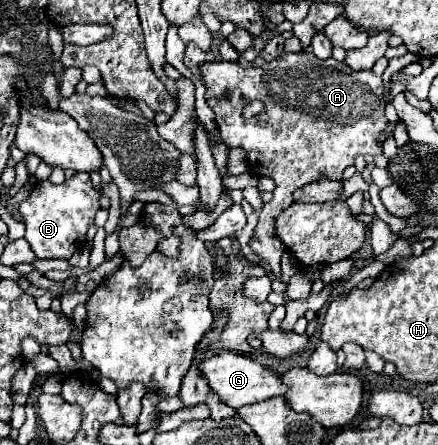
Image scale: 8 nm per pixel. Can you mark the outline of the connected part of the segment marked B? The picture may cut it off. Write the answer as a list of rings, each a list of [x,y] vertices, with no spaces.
[[[75,173],[61,185],[53,185],[51,181],[39,181],[39,185],[35,183],[29,197],[19,203],[17,213],[23,217],[23,223],[27,227],[25,239],[39,259],[69,259],[75,251],[87,245],[87,229],[99,209],[99,195],[91,185],[89,175]]]

